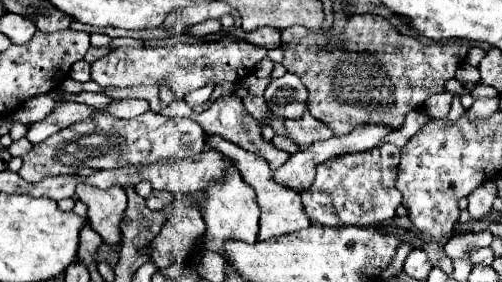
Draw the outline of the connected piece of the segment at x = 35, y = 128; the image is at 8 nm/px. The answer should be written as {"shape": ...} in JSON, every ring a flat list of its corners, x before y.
{"shape":[[57,100,57,106,53,108,53,112,47,118,31,124,25,138,31,144,39,144,47,136,51,136,51,134,63,130,65,126,71,126,71,124,87,118,87,116,91,116,93,112,95,112,95,108,91,108,87,104,75,104,75,102,67,102,67,100,59,102]]}

